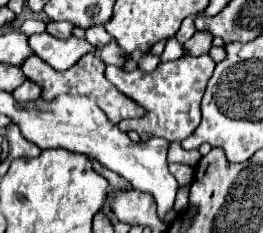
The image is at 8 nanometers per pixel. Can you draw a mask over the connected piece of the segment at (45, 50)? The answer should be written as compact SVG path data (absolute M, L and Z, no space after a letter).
M48 33L32 35L30 47L32 47L34 55L44 59L48 65L52 65L58 71L70 69L82 55L96 51L96 47L92 47L86 39L80 39L80 37L72 35L70 39L60 41L60 39L50 37Z

